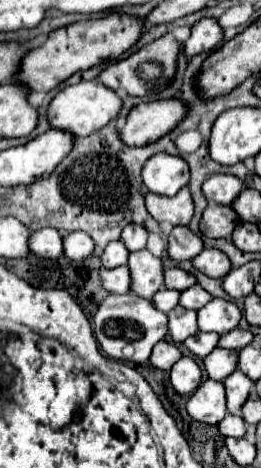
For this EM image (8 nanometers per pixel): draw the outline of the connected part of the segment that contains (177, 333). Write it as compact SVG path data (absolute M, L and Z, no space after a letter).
M176 306L174 310L168 312L168 334L174 344L184 342L188 336L196 334L196 312L194 310L184 310L182 306Z

